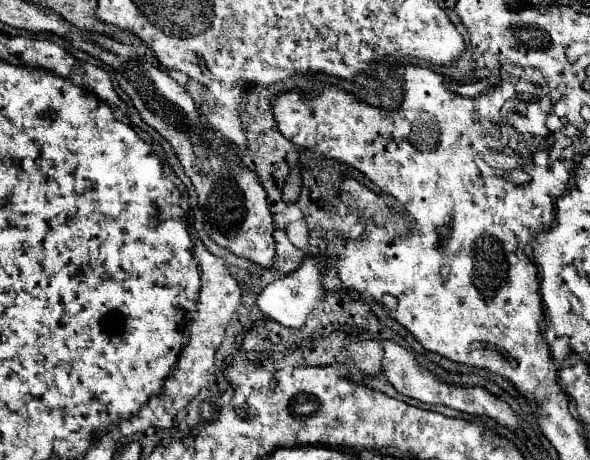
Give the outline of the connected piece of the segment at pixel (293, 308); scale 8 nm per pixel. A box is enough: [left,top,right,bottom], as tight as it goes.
[257,257,323,327]

